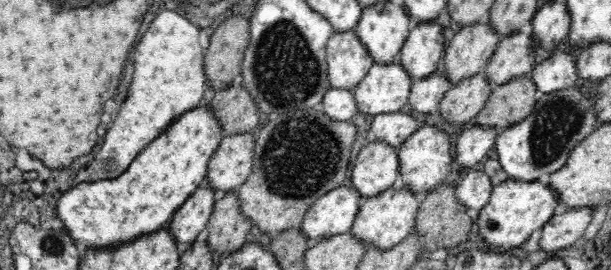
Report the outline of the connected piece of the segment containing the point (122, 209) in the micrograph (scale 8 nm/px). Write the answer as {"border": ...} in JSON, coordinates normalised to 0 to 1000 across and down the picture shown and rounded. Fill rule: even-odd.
{"border":[[[342,389],[308,404],[224,574],[209,626],[178,667],[133,674],[93,741],[92,789],[124,907],[193,915],[252,863],[280,819],[295,759],[336,678],[340,607],[365,511]],[[311,411],[311,419],[308,419]]]}

